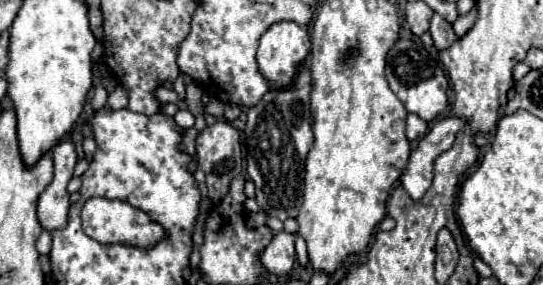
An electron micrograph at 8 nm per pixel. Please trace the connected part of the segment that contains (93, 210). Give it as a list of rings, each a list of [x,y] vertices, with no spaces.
[[[93,197],[83,205],[81,217],[83,217],[83,231],[99,243],[131,243],[135,247],[151,247],[159,239],[163,239],[163,227],[159,227],[157,223],[151,223],[151,219],[143,215],[143,211],[123,201]]]

